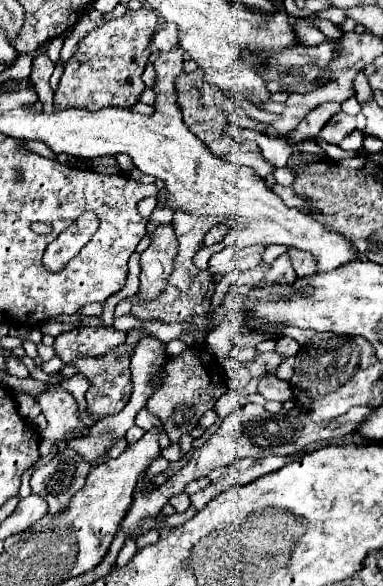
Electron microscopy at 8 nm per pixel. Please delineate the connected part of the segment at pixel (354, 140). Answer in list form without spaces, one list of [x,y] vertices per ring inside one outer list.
[[[355,130],[355,132],[351,132],[339,146],[343,148],[343,150],[353,150],[353,152],[359,152],[361,148],[363,148],[363,138],[365,138],[365,134],[363,132],[359,132],[359,130]]]

